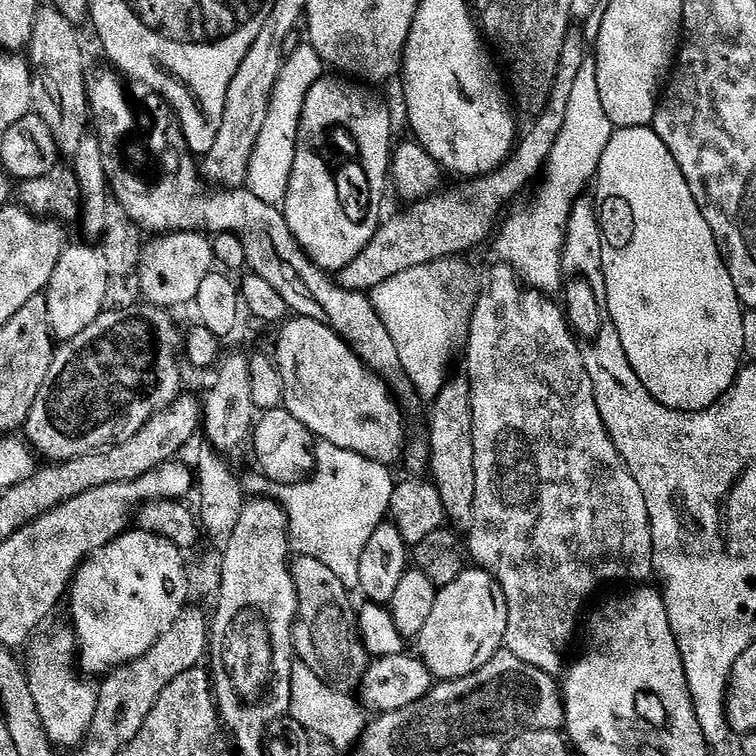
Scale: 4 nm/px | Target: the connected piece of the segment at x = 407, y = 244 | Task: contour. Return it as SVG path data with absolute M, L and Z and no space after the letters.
M569 31L562 42L562 52L558 58L558 74L554 78L554 86L550 100L541 116L535 117L528 132L521 131L508 159L504 163L479 178L468 178L461 188L452 188L449 192L437 191L407 205L405 212L389 218L376 229L374 238L350 262L340 269L338 282L346 290L371 293L372 289L382 286L394 274L402 274L406 270L414 270L432 260L447 260L459 257L460 252L468 252L476 248L484 239L493 235L502 213L509 207L508 203L531 182L541 175L544 165L558 140L558 134L566 122L566 106L570 106L570 90L574 90L574 82L580 77L578 70L586 68L584 61L584 40L576 33Z

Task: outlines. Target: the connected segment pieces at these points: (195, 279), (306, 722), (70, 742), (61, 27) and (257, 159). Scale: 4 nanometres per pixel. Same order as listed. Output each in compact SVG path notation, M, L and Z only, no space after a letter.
M198 232L165 233L143 249L138 269L140 288L145 300L153 307L175 308L193 303L202 281L213 273L215 256L211 239Z
M299 662L292 665L290 694L292 695L291 719L297 720L313 737L321 736L336 748L348 748L351 744L353 747L354 741L370 723L369 713L355 699L352 701L353 697L349 693L337 691L322 678L318 678L318 674L314 674L309 666Z
M71 627L56 628L45 636L39 636L31 641L27 649L26 671L30 690L34 693L34 703L38 706L42 726L46 726L46 734L52 743L57 749L72 750L84 743L91 730L100 694L95 683L92 685L92 682L84 678L76 680L78 645L75 631Z
M42 4L36 9L34 33L28 47L28 61L33 71L33 109L50 127L60 152L70 158L77 152L82 138L88 134L86 126L90 124L87 73L78 32L77 25L72 24L56 7Z
M310 46L303 47L296 48L293 52L291 49L287 53L284 65L274 82L270 106L266 110L266 122L262 122L262 134L258 134L258 142L250 158L246 187L267 204L279 205L288 191L302 106L306 102L306 94L310 94L310 86L314 86L314 82L318 82L326 72L326 65L320 55Z

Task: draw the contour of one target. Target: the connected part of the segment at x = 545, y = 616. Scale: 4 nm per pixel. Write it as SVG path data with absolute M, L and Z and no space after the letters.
M496 266L488 276L488 285L479 289L474 300L472 321L468 323L468 369L466 375L470 386L472 403L472 429L474 430L474 510L472 527L466 532L466 548L477 565L489 572L500 583L502 594L506 598L508 621L504 635L504 648L514 658L522 658L530 666L542 670L554 677L561 675L564 664L564 651L576 632L576 623L580 620L580 611L584 603L599 590L603 584L616 584L619 580L648 582L653 579L652 567L652 527L648 521L646 498L628 473L628 467L614 446L602 418L598 414L598 402L594 398L594 386L590 374L584 365L584 354L572 328L569 327L565 311L545 293L525 286L513 268Z

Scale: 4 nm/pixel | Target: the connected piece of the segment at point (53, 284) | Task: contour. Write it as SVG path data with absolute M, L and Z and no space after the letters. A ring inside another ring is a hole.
M69 243L54 266L54 274L46 289L48 297L48 322L57 341L73 340L90 322L104 311L103 300L107 296L108 270L105 253L88 244Z

